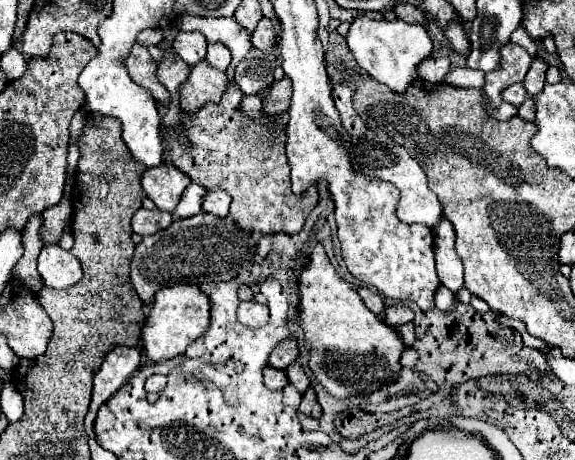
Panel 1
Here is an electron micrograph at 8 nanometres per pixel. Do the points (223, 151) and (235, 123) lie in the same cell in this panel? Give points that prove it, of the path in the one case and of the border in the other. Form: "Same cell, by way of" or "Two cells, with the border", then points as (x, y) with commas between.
Same cell, by way of (224, 149)

